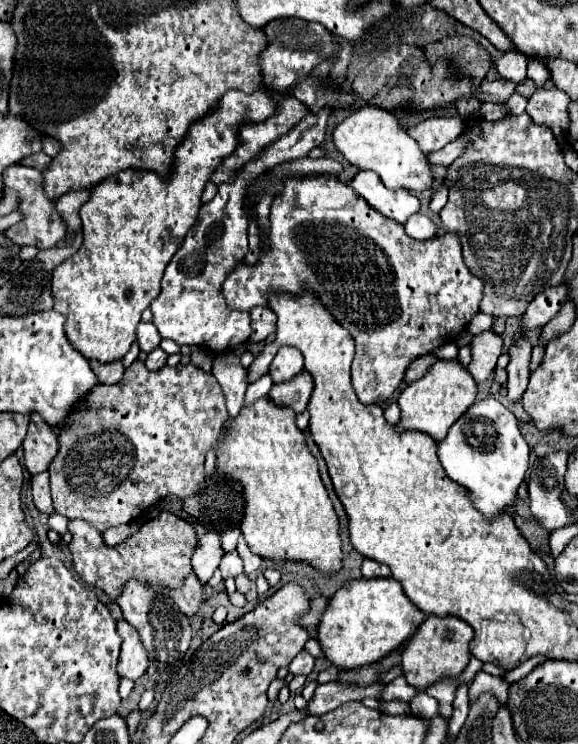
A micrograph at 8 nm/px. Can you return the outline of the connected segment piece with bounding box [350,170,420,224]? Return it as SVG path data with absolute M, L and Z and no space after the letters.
M366 170L358 172L358 176L350 182L350 186L356 196L368 202L370 208L400 224L406 224L406 220L412 214L420 212L420 202L414 194L404 190L384 188L382 180L374 172L366 172Z

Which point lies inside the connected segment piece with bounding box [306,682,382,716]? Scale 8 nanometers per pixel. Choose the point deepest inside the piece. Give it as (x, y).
(329, 696)

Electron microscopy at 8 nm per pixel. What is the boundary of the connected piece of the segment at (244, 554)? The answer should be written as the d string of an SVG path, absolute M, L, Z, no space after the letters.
M240 536L240 542L238 542L238 550L240 550L240 558L244 560L244 572L246 574L254 574L254 572L258 572L262 568L262 558L256 556L248 548L248 544L246 544L246 540L242 536Z

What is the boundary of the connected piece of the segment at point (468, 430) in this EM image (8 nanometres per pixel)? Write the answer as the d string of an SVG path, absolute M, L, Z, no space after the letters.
M496 398L474 402L472 408L452 424L448 436L438 442L438 456L448 478L468 492L474 508L488 520L494 520L514 506L518 488L526 478L528 454L530 446L518 430L518 420Z

